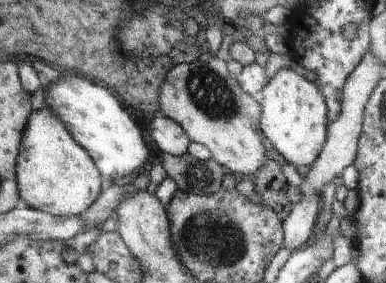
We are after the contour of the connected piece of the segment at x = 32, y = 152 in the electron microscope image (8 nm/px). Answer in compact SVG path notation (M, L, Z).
M46 106L30 112L16 169L20 200L32 209L54 217L80 216L100 195L102 177L96 164L89 153L74 141L63 121Z

